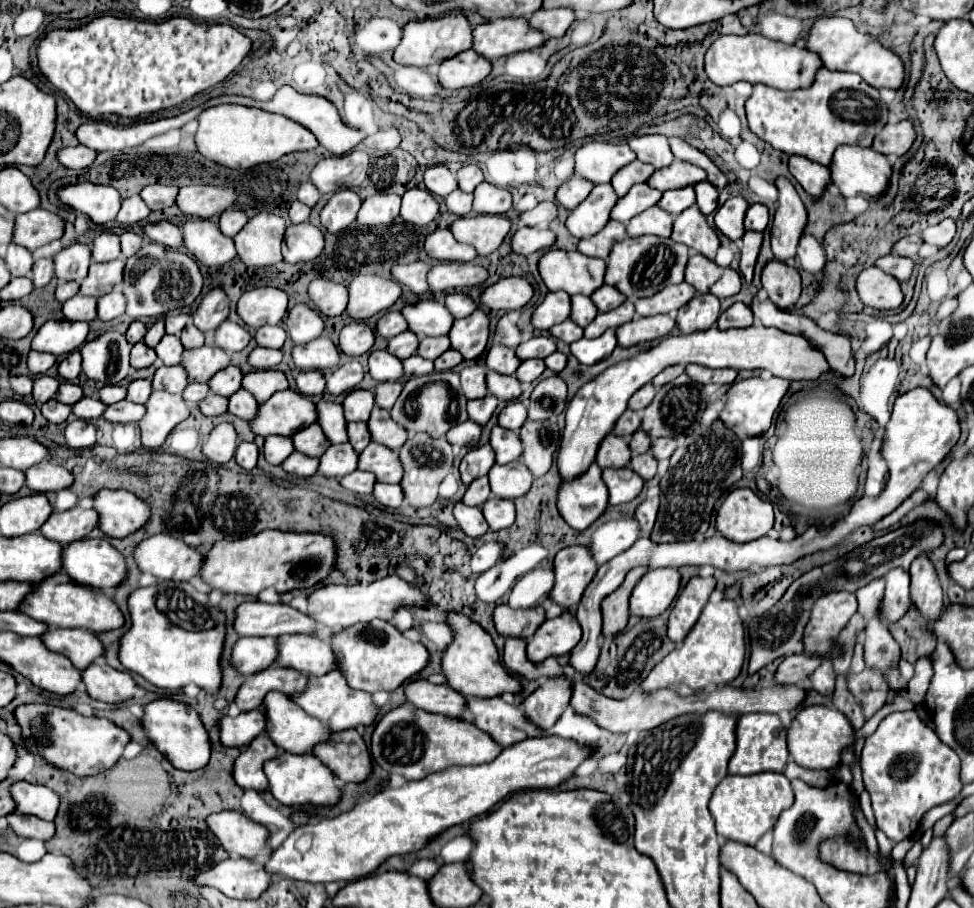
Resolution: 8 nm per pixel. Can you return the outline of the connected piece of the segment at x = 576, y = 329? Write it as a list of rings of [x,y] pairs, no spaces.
[[[571,319],[563,321],[563,323],[557,323],[549,329],[551,337],[555,339],[561,339],[565,343],[573,343],[573,341],[579,341],[583,337],[583,329],[579,325],[575,325]]]

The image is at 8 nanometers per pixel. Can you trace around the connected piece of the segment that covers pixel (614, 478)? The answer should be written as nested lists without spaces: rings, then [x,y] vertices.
[[[629,467],[603,469],[603,481],[609,489],[609,505],[619,505],[635,499],[643,487],[643,479]]]

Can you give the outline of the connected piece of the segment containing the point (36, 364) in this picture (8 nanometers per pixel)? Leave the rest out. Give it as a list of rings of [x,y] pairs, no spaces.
[[[31,351],[29,357],[27,357],[27,365],[29,365],[29,371],[33,375],[43,375],[49,367],[53,367],[57,361],[55,355],[51,353],[39,353],[39,351]]]

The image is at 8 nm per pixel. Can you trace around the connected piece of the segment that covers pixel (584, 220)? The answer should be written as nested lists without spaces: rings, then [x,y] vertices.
[[[609,183],[595,185],[593,191],[587,195],[587,199],[569,213],[569,217],[565,221],[567,231],[577,239],[599,233],[605,227],[605,223],[609,221],[609,211],[617,199],[619,197],[615,195],[615,191],[611,189]]]

